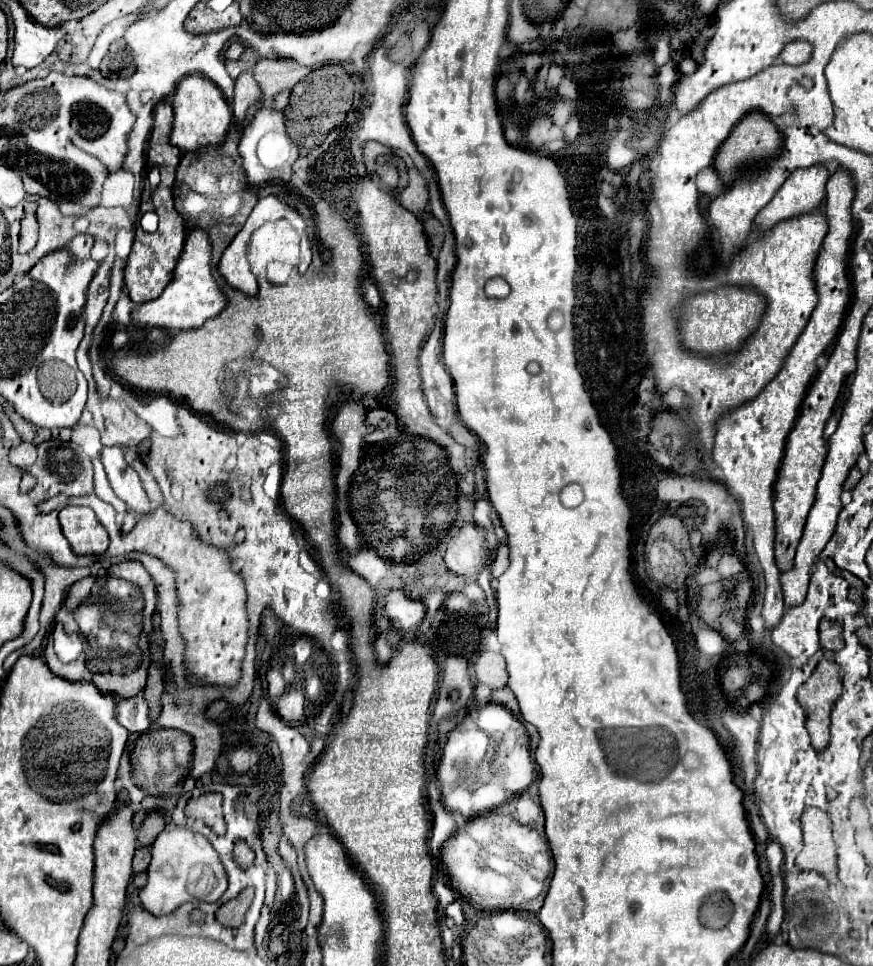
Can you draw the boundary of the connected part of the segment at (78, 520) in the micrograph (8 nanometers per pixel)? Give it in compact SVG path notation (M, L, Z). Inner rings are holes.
M64 507L60 525L70 547L78 555L100 555L108 549L108 533L100 527L94 511L88 507Z

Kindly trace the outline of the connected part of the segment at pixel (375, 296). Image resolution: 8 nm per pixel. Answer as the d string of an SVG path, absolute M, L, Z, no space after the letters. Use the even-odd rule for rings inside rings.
M364 281L364 297L372 309L380 307L380 293L372 281Z

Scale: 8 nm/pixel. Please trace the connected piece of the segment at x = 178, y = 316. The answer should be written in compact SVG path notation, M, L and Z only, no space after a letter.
M192 229L184 243L184 249L174 269L172 281L168 283L168 287L162 291L158 299L136 307L134 325L164 327L170 331L194 329L194 327L200 327L206 319L214 317L218 311L222 311L224 305L226 305L226 299L210 273L210 241L204 231Z

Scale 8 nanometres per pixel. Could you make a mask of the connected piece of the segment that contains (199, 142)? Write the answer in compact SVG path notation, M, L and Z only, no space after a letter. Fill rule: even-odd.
M190 73L176 85L176 91L170 97L170 103L174 107L174 125L170 143L176 145L182 151L194 151L198 147L206 145L220 145L224 139L224 133L230 127L232 121L232 109L226 101L226 97L220 93L220 89L204 75Z

